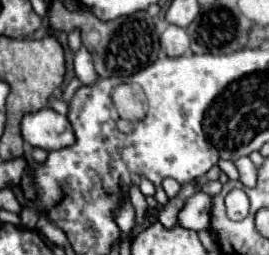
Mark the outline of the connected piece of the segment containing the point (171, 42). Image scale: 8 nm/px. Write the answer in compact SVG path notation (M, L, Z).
M169 25L165 29L165 33L161 35L161 49L169 55L169 57L179 57L185 55L189 51L189 35L185 33L185 29Z

